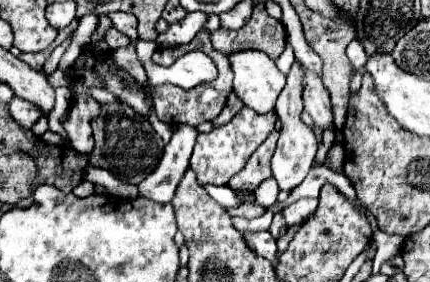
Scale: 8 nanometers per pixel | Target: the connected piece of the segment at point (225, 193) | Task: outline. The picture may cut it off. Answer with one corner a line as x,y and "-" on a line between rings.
203,184
203,188
207,190
207,194
219,202
223,208
231,208
231,206
239,206
243,202
251,202
255,200
253,194
249,192
237,192
237,190
231,190
229,186
215,186
215,184

